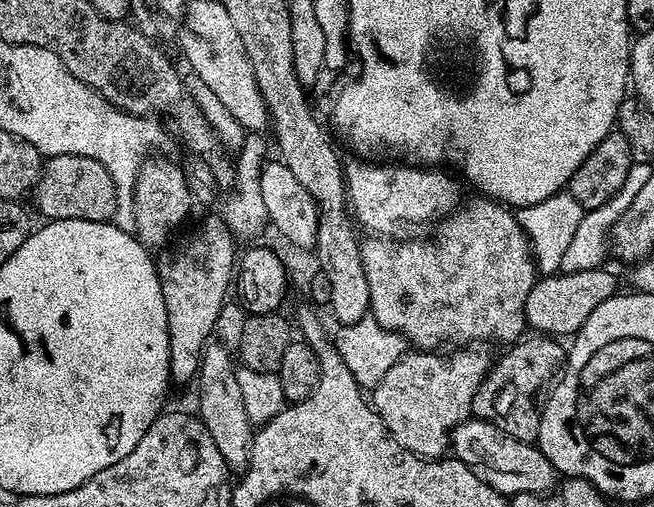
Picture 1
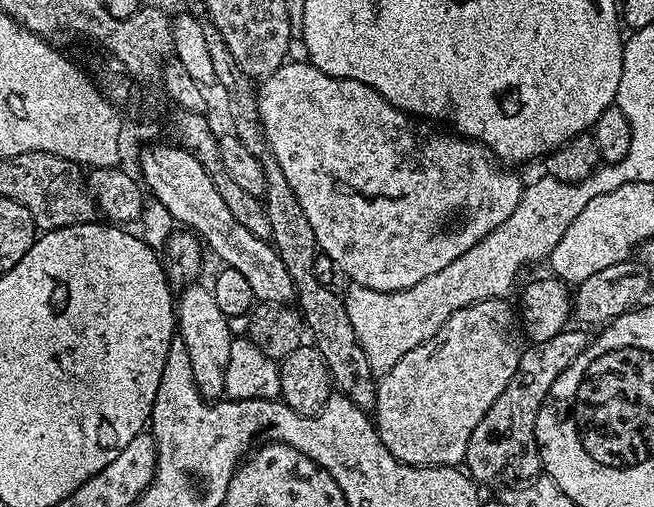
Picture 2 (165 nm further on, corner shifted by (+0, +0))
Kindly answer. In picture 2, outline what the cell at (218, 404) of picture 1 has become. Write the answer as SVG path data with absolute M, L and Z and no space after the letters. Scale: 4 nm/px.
M192 282L179 293L174 304L174 324L178 329L178 338L184 343L186 354L190 354L192 380L203 396L210 400L219 400L224 396L226 386L226 365L229 364L230 348L234 333L230 318L222 312L215 302L212 288L203 288L200 282Z

